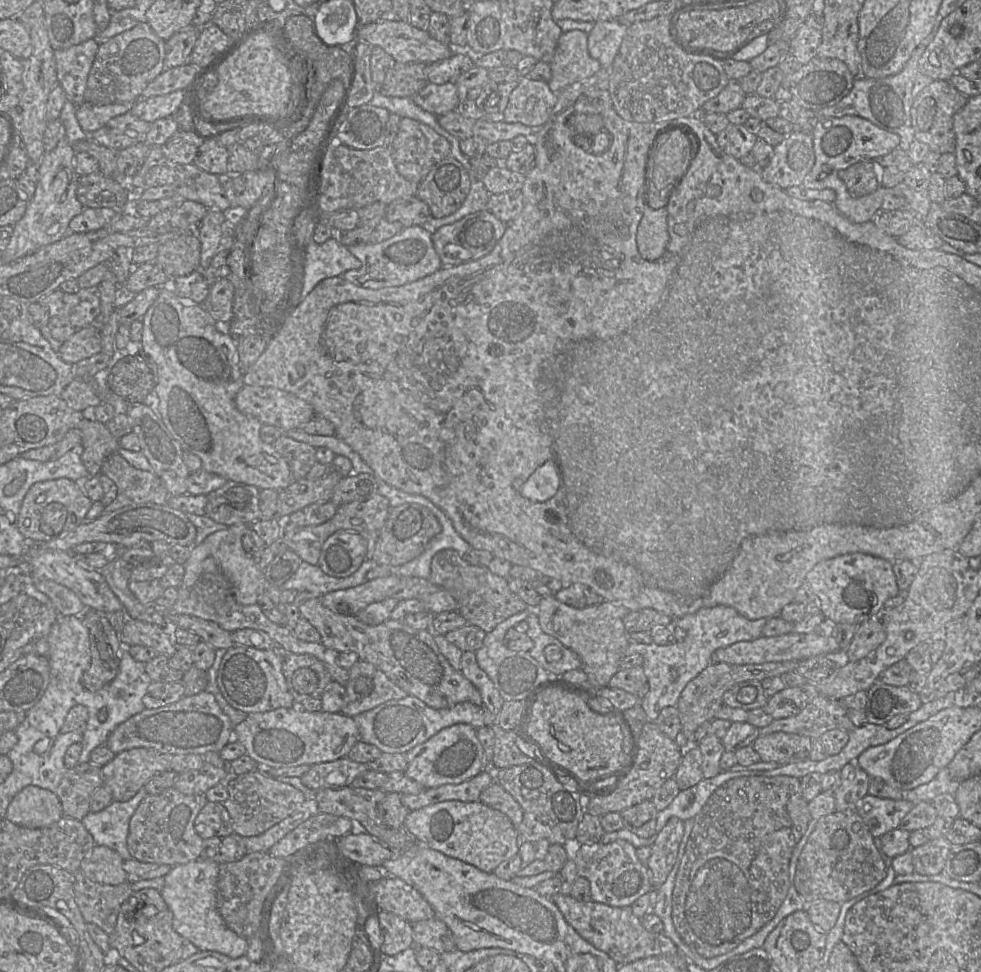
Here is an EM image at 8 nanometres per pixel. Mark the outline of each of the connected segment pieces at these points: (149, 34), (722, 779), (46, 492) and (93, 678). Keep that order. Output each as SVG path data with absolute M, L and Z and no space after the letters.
M142 22L99 45L88 76L85 101L109 105L138 100L147 85L164 70L165 42L147 22Z
M759 770L721 771L713 778L703 778L696 785L688 789L681 790L667 808L658 812L656 833L665 826L671 817L677 817L684 822L688 819L695 818L710 796L720 786L732 778L750 775L759 775Z
M59 478L33 484L27 491L17 527L28 542L49 542L64 537L86 520L93 501L85 494L81 483Z
M85 610L80 616L90 635L91 663L83 673L84 689L95 692L111 683L118 674L122 643L109 622L101 613Z

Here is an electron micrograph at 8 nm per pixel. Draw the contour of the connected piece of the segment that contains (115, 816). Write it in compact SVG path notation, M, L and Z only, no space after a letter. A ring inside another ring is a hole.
M142 788L126 802L112 801L100 812L89 812L81 822L92 835L96 845L116 851L124 861L132 859L127 848L129 822L141 801L147 796L147 792Z

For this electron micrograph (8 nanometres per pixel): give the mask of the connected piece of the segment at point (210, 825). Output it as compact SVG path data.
M208 801L197 815L194 828L203 840L223 838L233 833L230 815L222 803L218 802Z

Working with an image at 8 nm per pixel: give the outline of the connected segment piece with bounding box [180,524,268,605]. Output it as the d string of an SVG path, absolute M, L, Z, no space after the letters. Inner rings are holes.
M235 524L210 534L200 544L194 544L189 559L183 565L185 573L180 587L192 586L202 573L202 562L211 557L232 584L236 601L242 605L257 603L266 594L268 581L264 571L258 567L243 548L242 536L246 533L248 533L248 525Z

